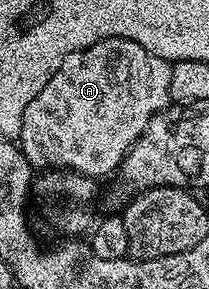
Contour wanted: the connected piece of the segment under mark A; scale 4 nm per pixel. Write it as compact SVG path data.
M103 39L81 51L70 53L58 65L46 89L26 105L18 146L34 169L63 169L97 177L117 170L126 153L138 141L148 122L170 103L172 64L154 57L129 39Z

